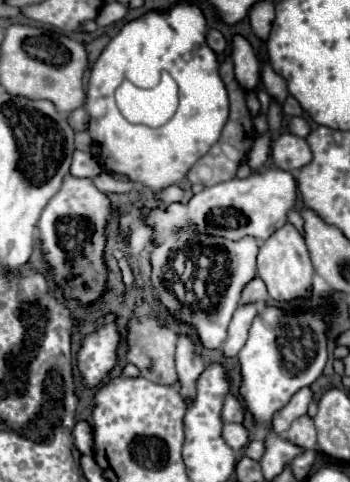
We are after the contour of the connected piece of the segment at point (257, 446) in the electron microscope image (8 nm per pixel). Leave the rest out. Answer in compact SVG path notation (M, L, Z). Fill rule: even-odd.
M251 441L251 443L247 445L247 449L245 449L245 455L247 455L249 459L253 459L253 461L259 461L259 459L263 457L263 453L265 453L263 441Z

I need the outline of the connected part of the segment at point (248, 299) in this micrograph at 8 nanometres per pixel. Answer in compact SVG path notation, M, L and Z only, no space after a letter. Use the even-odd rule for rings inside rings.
M255 277L247 287L245 287L245 291L243 291L243 297L241 297L241 303L265 303L269 299L269 295L267 295L267 289L265 289L265 283L259 279L259 277Z

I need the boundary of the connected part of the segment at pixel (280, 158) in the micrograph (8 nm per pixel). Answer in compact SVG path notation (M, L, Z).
M283 133L271 151L273 163L285 171L297 171L311 161L311 149L305 139L295 137L291 133Z

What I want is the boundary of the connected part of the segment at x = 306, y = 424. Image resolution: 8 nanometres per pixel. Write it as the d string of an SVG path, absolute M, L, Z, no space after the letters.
M307 415L293 421L293 425L287 429L285 435L293 445L297 445L301 449L317 449L315 425L313 425L313 419L309 419Z

